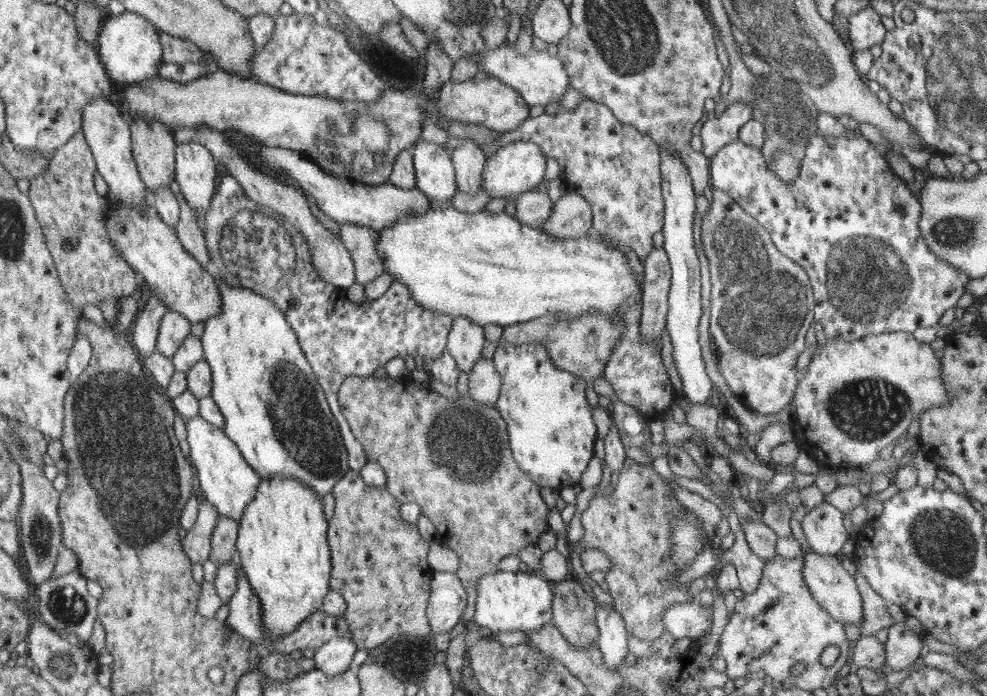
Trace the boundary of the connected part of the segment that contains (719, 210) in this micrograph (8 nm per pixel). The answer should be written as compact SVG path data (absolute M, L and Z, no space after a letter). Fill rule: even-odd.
M713 189L712 196L712 205L710 205L710 209L703 217L701 239L703 244L702 254L707 256L709 260L708 267L710 268L710 272L712 272L712 294L710 294L710 302L712 308L711 314L712 316L716 316L716 322L711 321L710 323L710 336L718 340L718 350L721 352L721 364L718 364L718 366L720 366L720 372L726 379L730 390L740 400L742 406L754 413L760 413L762 416L776 415L786 408L786 406L793 404L792 398L800 379L800 371L796 369L796 359L806 348L805 333L815 319L813 287L810 285L806 271L796 264L792 258L788 258L788 255L784 254L776 246L771 231L755 215L748 214L748 211L744 210L744 207L740 206L740 203L736 202L736 199L733 199L726 191Z

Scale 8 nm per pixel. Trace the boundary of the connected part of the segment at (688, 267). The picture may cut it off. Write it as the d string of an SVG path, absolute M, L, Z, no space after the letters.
M660 148L662 155L661 171L664 178L662 193L665 199L665 224L661 230L664 235L663 249L670 263L670 290L668 292L668 311L666 330L674 346L673 357L682 379L681 396L688 398L692 405L710 404L713 383L704 369L701 346L698 343L698 322L702 316L700 261L694 247L694 219L696 196L691 176L685 162L672 151Z

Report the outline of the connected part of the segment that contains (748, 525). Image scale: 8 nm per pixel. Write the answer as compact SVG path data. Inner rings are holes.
M745 519L742 524L745 537L750 549L760 559L768 560L777 556L776 544L777 533L770 528L764 521L755 522Z

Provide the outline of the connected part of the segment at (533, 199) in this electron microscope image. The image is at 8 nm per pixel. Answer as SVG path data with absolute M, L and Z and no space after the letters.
M535 190L519 194L516 197L516 214L514 217L525 225L540 227L552 214L554 203L548 193Z

